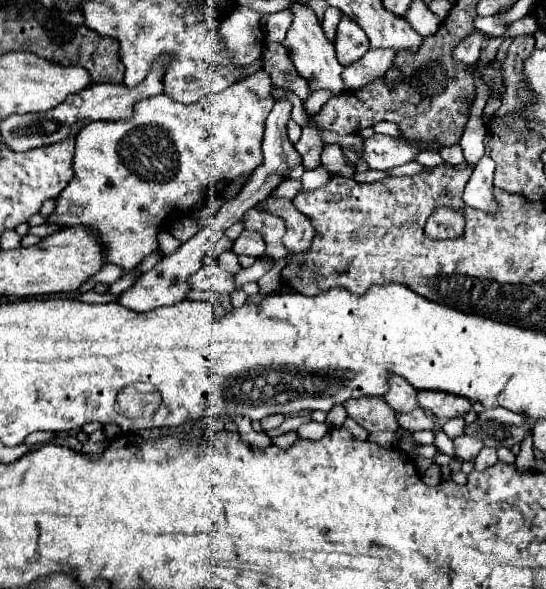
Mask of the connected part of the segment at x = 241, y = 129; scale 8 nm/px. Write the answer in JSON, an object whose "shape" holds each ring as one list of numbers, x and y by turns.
{"shape":[[258,70,256,74,250,74,246,76,244,80,228,86,226,90,218,92,218,94,208,94,204,98,200,98,198,102,194,104,180,104,176,100,172,100,170,96,166,94,158,94,158,96,152,96,152,98,144,98,140,100,136,106,134,106,134,116,128,118,128,120,100,120,100,122,90,122,86,124,78,136,76,136,76,154,74,154,74,164,72,164,72,170,74,170,74,178,70,180,70,184,62,190,62,194,58,196,58,206,56,210,48,216,48,224,58,224,58,226,76,226,76,224,84,224,84,226,92,226,100,232,102,240,104,240,104,246,106,246,106,262,110,264,116,264,124,270,124,276,110,286,110,294,122,294,124,290,128,290,130,286,134,286,134,282,140,278,140,262,158,248,158,240,156,240,156,232,160,230,158,222,168,222,176,210,190,210,196,206,198,200,204,198,204,194,208,196,214,196,214,194,220,194,222,188,226,188,234,178,238,178,240,174,250,174,254,168,258,168,262,164,262,150,260,150,260,144,262,144,262,134,264,134,264,122,272,110,272,104,274,104,274,98,270,94,270,88,272,88,272,82,268,78,268,74,264,70]]}

